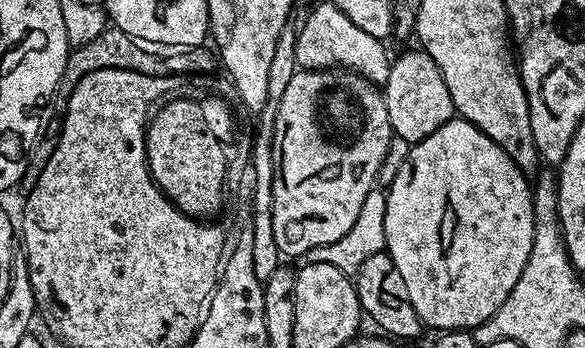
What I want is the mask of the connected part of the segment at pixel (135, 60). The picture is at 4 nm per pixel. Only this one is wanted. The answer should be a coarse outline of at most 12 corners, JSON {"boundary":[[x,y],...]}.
{"boundary":[[119,27],[71,50],[56,95],[69,99],[99,67],[145,75],[202,75],[209,46],[161,50]]}

